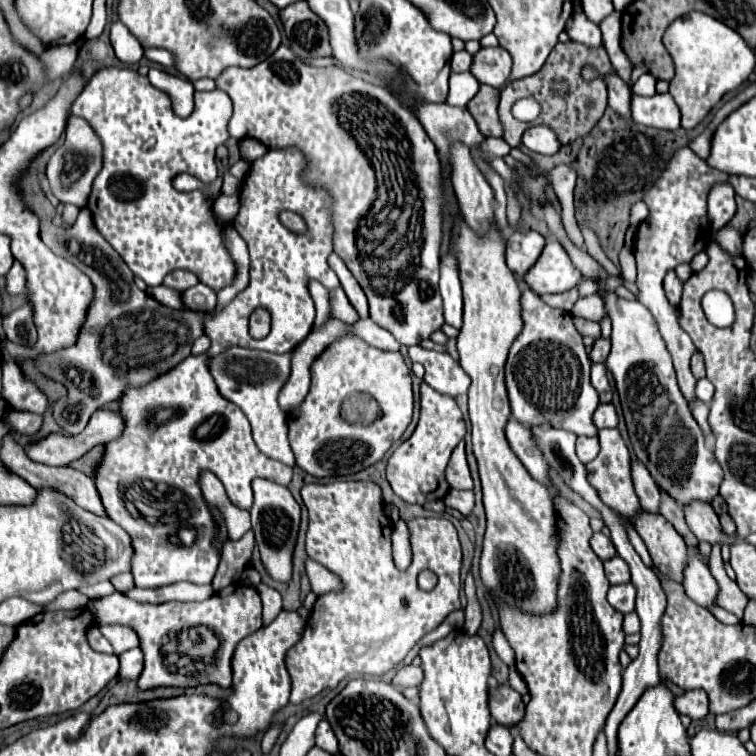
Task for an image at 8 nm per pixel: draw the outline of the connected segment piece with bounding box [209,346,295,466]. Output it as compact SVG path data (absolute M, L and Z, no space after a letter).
M231 346L209 360L209 372L213 374L221 396L237 404L245 412L253 428L253 440L257 448L273 460L279 460L287 466L295 466L295 456L287 440L287 416L277 404L277 394L289 376L289 364L291 364L291 352L271 354L263 350Z

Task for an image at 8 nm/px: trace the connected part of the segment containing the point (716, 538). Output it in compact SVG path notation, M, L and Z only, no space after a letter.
M693 502L693 506L689 504L685 508L685 520L689 524L689 530L699 540L709 542L711 546L721 544L721 546L729 546L731 548L731 544L735 542L735 536L723 532L715 510L709 504L705 504L705 502Z

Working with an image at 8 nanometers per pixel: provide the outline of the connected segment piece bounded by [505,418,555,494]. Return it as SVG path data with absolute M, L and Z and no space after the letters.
M511 418L511 420L507 422L507 426L505 426L505 438L507 438L509 448L513 450L513 454L517 454L517 458L519 458L521 464L525 466L525 470L527 470L535 480L539 480L543 486L547 486L547 488L555 494L555 490L551 488L551 484L549 484L549 480L547 480L549 466L547 466L547 462L543 460L541 452L537 450L529 426L523 426L521 422L517 422L515 418Z

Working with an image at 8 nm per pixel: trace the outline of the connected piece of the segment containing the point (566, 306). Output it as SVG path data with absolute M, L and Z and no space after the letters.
M571 288L571 290L567 290L567 292L563 292L563 294L547 294L547 296L541 296L549 306L557 306L557 308L563 308L563 310L567 310L567 312L571 312L571 308L575 306L575 302L577 302L577 298L579 298L579 292L577 292L577 288Z

